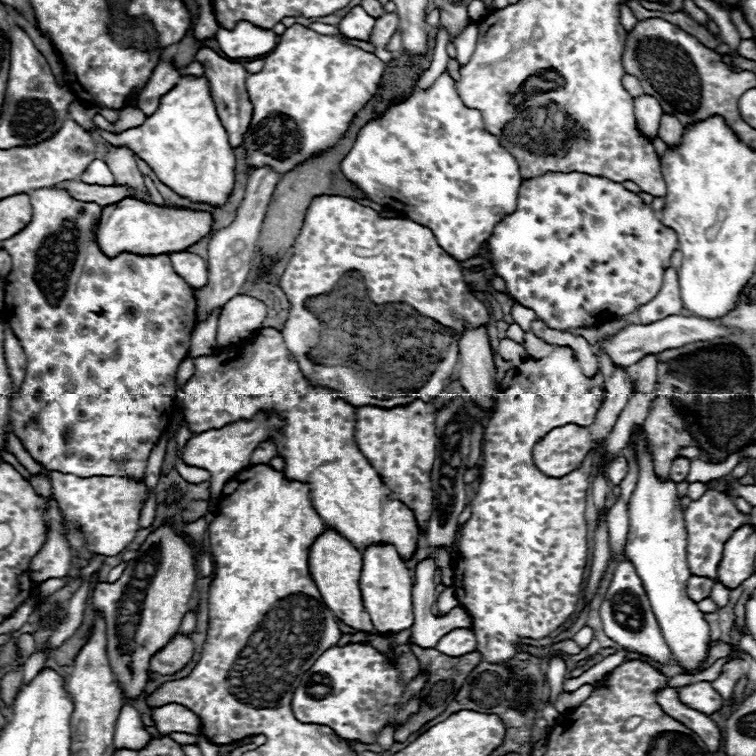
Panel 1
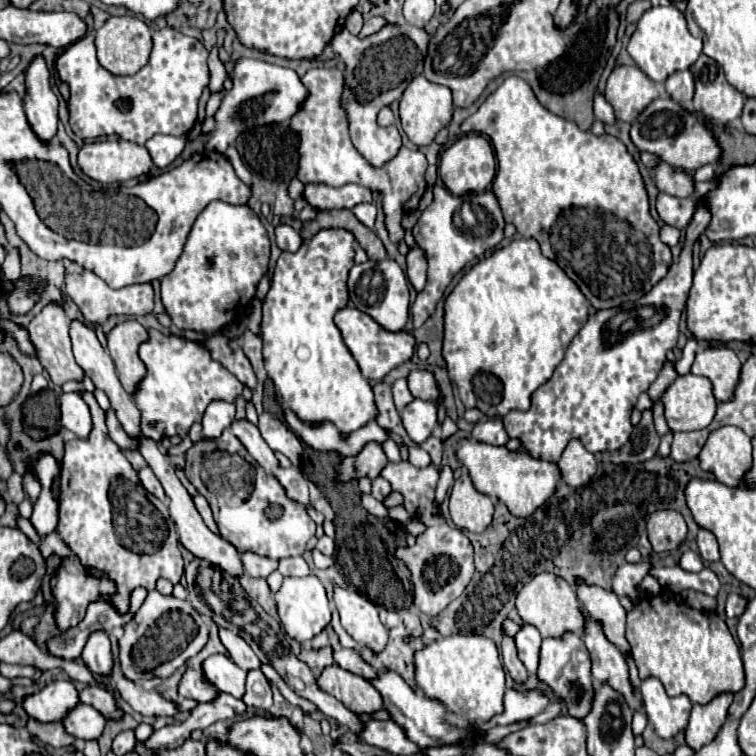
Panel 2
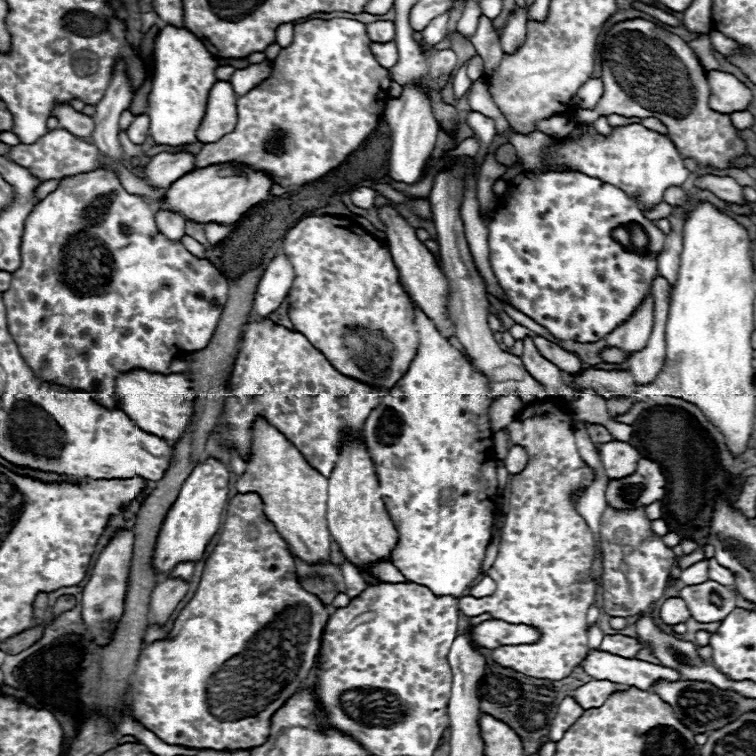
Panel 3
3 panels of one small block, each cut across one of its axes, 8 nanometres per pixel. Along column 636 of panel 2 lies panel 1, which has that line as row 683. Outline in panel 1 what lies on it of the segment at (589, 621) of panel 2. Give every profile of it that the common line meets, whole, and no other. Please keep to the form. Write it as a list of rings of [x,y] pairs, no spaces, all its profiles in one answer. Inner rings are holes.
[[[698,682],[698,684],[690,684],[684,688],[678,688],[680,692],[680,700],[684,700],[684,704],[692,704],[692,708],[700,708],[700,712],[708,712],[714,714],[718,710],[724,708],[724,698],[712,688],[710,682]]]

